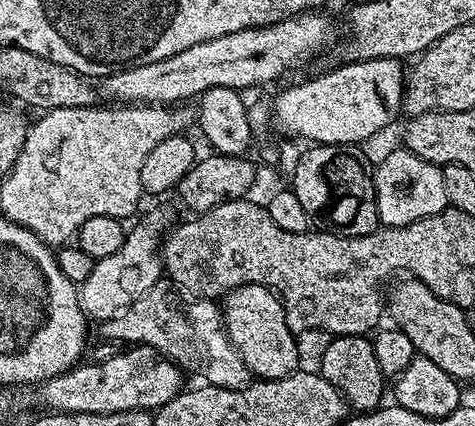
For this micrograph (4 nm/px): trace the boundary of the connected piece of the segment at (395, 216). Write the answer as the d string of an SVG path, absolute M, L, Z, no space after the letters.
M399 150L390 152L373 169L374 197L378 219L385 227L404 226L432 214L440 214L448 207L444 194L444 178L439 165L416 154Z

